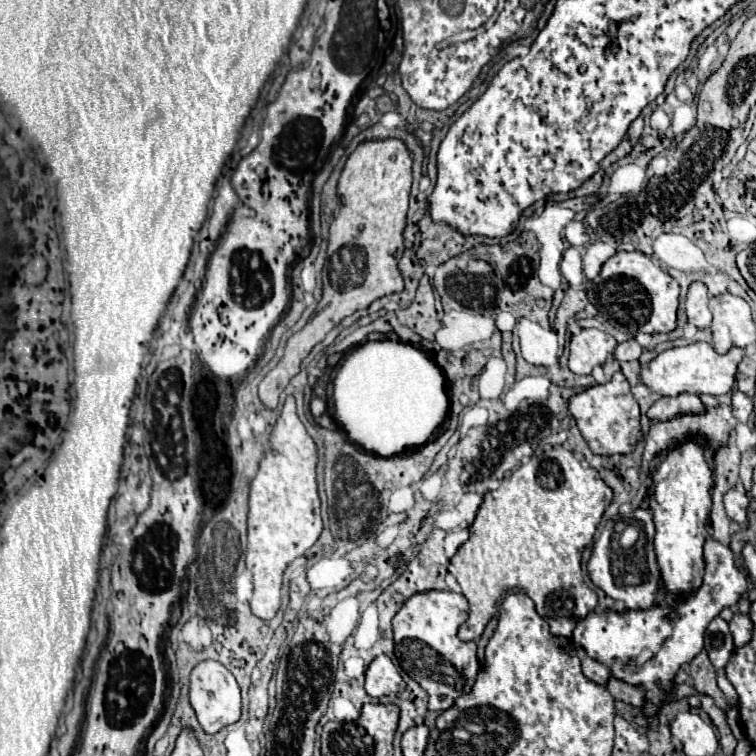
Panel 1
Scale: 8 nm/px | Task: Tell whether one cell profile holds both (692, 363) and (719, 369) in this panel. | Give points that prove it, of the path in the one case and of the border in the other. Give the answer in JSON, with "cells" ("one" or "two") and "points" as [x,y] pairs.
{"cells":"one","points":[[706,370]]}

